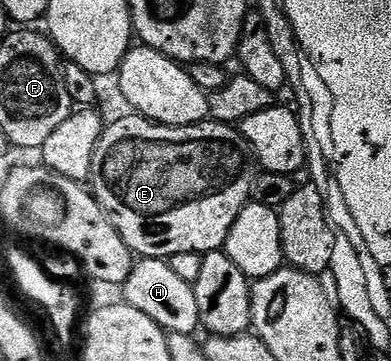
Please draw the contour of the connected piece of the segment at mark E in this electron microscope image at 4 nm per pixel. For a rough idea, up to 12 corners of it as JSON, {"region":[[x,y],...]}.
{"region":[[212,119],[104,126],[91,192],[141,259],[222,248],[253,148]]}

